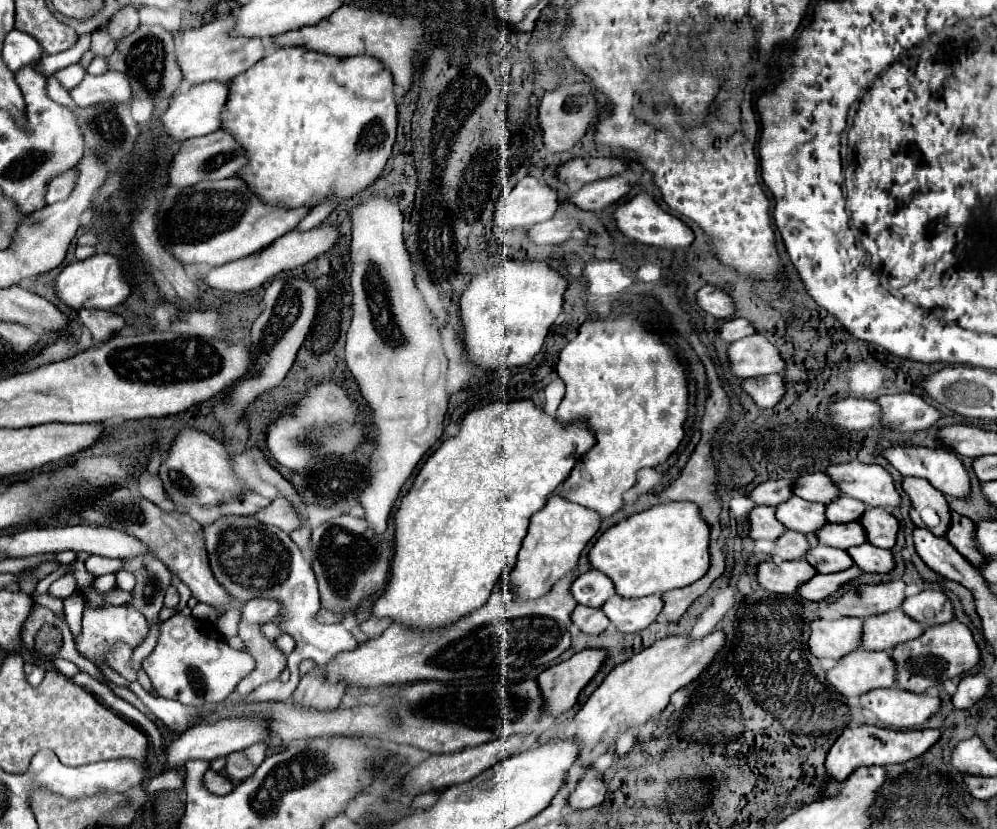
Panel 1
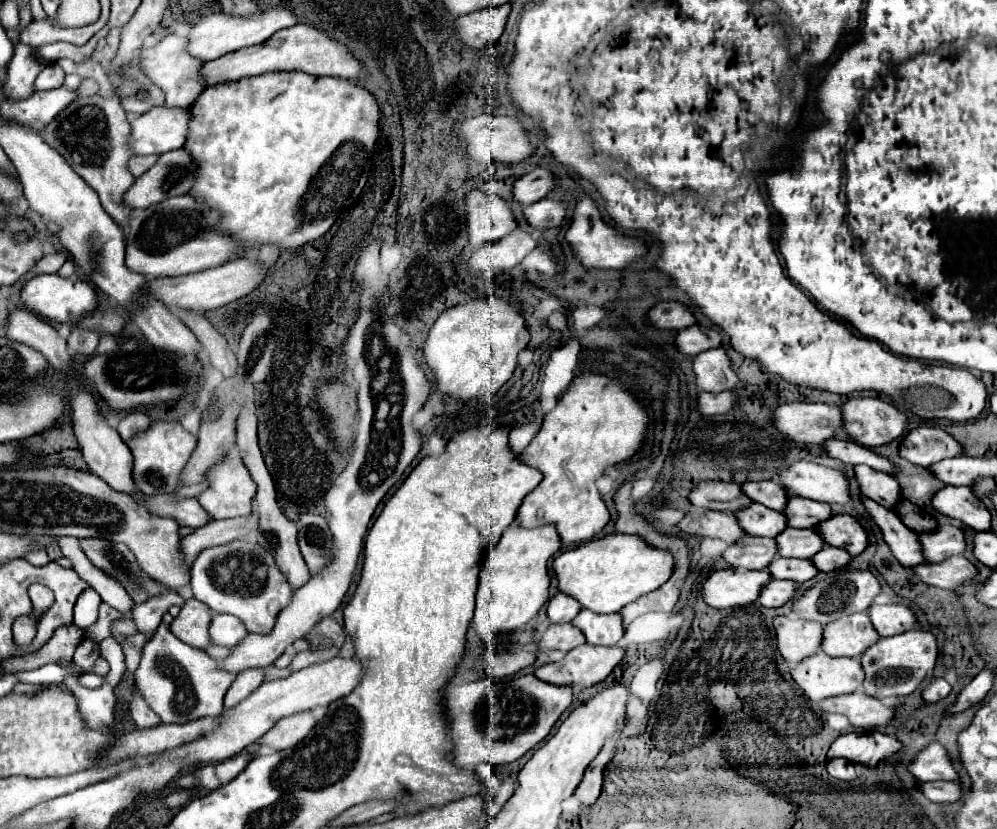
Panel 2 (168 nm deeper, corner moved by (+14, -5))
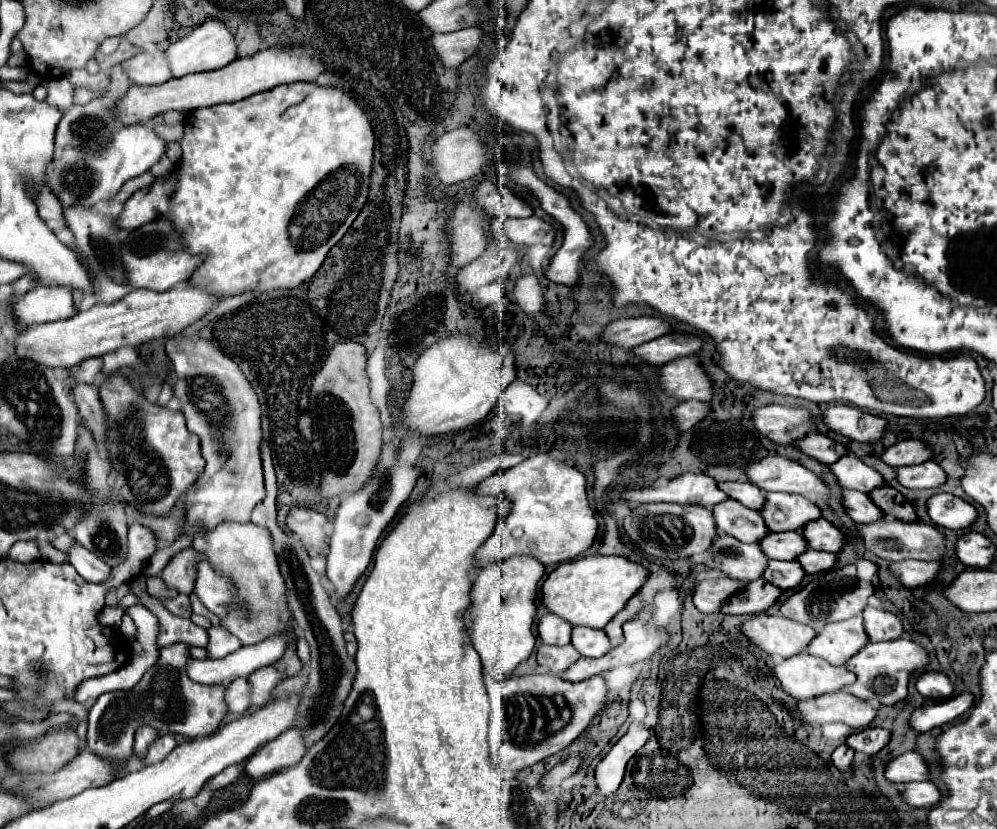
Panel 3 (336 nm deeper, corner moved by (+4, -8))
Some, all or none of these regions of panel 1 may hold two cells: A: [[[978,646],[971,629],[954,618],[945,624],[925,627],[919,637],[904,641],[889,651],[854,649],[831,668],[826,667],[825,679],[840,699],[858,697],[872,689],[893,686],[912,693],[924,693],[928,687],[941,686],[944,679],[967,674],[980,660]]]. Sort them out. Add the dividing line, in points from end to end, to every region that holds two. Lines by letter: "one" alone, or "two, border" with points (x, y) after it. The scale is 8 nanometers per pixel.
A: two, border (889, 651), (888, 654), (896, 667), (893, 677), (894, 685)

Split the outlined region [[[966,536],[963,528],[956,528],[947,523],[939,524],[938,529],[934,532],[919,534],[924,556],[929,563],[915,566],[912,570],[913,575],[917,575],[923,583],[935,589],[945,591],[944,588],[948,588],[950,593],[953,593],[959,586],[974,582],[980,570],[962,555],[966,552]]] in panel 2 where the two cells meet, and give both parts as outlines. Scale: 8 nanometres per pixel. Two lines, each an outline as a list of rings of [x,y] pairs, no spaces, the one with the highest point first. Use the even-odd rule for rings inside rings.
[[[939,524],[938,529],[928,534],[919,534],[924,556],[929,563],[944,562],[947,558],[960,557],[966,552],[966,533],[963,528],[951,524]]]
[[[960,556],[947,558],[944,562],[915,566],[912,573],[930,587],[942,591],[945,591],[944,588],[948,588],[949,592],[953,593],[959,586],[974,582],[978,578],[980,570],[970,560]]]

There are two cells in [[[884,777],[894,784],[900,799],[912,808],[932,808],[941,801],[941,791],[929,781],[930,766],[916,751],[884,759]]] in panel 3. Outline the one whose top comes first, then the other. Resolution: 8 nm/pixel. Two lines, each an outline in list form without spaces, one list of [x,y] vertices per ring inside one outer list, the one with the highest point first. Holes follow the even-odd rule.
[[[907,751],[892,759],[884,759],[884,777],[892,783],[929,780],[930,766],[916,751]]]
[[[931,781],[893,783],[896,791],[900,793],[900,799],[912,808],[932,808],[941,801],[941,791]]]

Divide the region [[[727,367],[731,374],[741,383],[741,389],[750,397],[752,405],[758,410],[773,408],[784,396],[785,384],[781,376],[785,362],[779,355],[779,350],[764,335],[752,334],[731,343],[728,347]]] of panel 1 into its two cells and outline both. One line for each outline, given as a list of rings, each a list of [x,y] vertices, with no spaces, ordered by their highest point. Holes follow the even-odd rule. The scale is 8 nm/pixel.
[[[752,334],[731,343],[727,367],[739,381],[751,377],[781,374],[785,362],[779,350],[764,335]]]
[[[781,374],[764,375],[741,380],[741,389],[758,410],[773,408],[784,396],[785,384]]]

